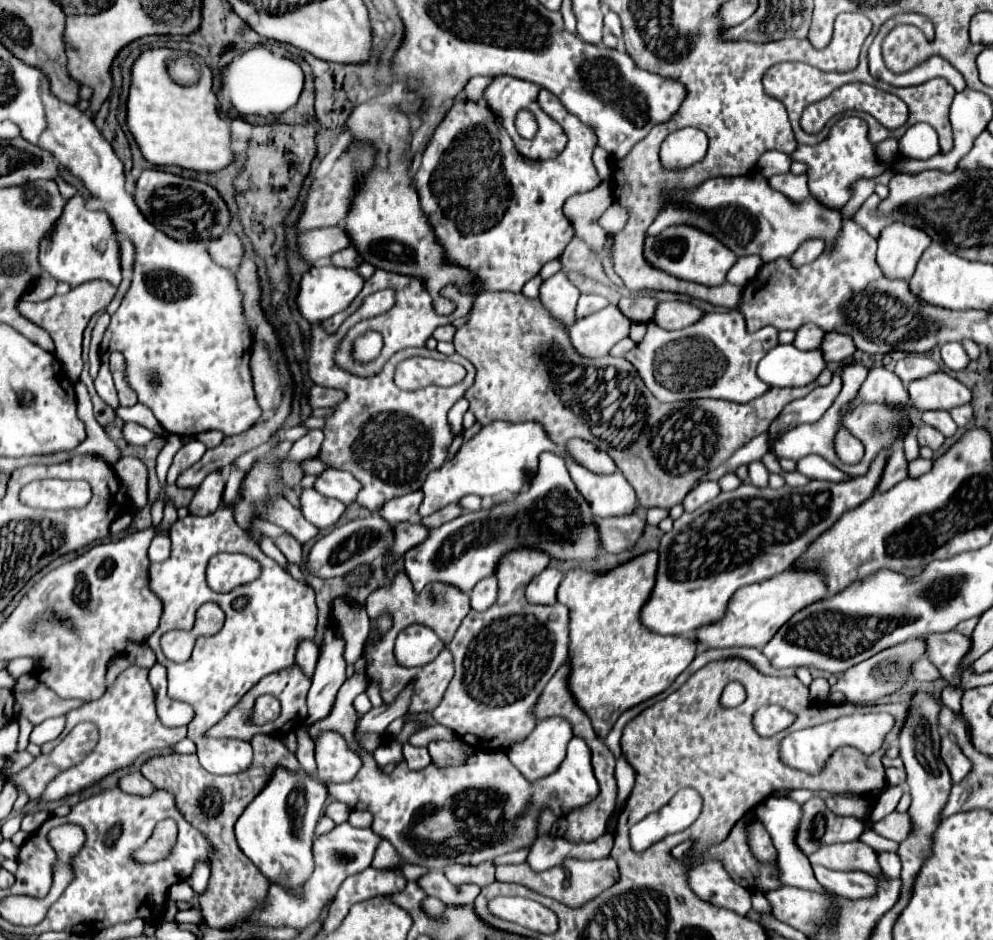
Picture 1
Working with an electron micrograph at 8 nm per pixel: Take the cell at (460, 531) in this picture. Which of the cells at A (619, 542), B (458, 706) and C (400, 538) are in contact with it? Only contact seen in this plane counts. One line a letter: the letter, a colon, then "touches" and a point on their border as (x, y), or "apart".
A: touches (598, 534)
B: touches (520, 549)
C: touches (417, 545)

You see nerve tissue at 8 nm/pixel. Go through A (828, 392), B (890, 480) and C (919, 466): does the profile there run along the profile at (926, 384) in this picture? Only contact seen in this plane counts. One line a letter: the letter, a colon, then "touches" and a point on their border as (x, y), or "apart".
A: apart
B: apart
C: apart

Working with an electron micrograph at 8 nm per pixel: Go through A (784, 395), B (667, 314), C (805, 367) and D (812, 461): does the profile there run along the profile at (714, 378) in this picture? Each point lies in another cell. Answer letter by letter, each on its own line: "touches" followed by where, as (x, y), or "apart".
A: touches (688, 398)
B: touches (676, 329)
C: touches (757, 367)
D: apart

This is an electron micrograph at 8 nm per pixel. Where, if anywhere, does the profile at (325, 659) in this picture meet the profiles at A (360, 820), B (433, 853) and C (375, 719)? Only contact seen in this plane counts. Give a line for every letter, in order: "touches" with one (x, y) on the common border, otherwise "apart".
A: apart
B: touches (331, 709)
C: apart

